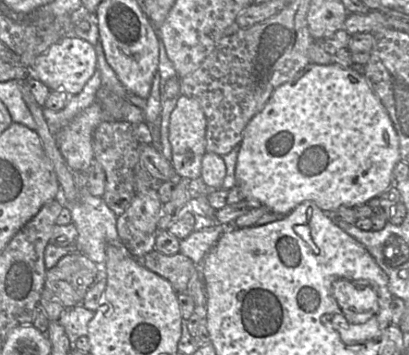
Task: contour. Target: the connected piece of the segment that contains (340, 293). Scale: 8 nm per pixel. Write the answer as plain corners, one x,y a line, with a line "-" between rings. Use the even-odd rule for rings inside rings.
343,278
331,283
331,291
341,309
369,312
378,301
378,292
371,286
361,286

